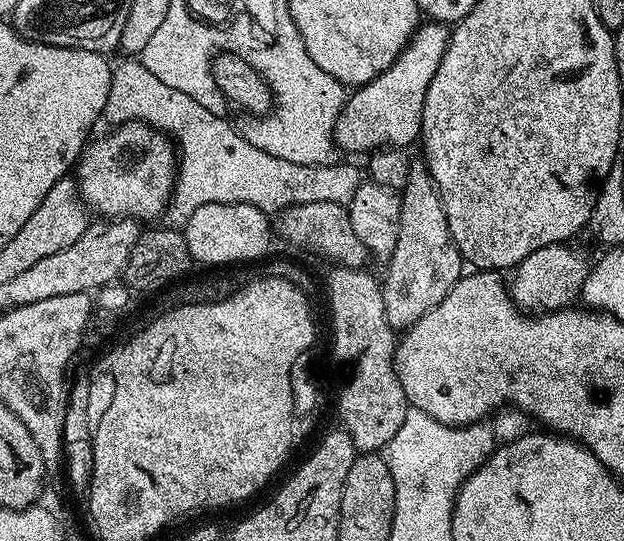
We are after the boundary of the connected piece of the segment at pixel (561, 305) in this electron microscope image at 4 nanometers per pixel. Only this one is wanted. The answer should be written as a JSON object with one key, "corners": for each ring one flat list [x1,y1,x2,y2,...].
{"corners":[[553,243,552,245,548,245,544,249,536,249,536,253,528,253,528,257,524,257,524,261,519,263,517,267,513,268,512,274,514,275,511,279,508,279,508,290,510,292,510,298,513,299,515,305,519,307,523,312,526,313,549,313,551,311,560,311,571,306,570,303,573,299,577,300,582,293,582,286,584,285,584,281,586,280,586,273,588,270,588,262,586,263,586,259,581,255,580,252,577,251,576,248,570,247,574,245,567,245,566,243]]}

